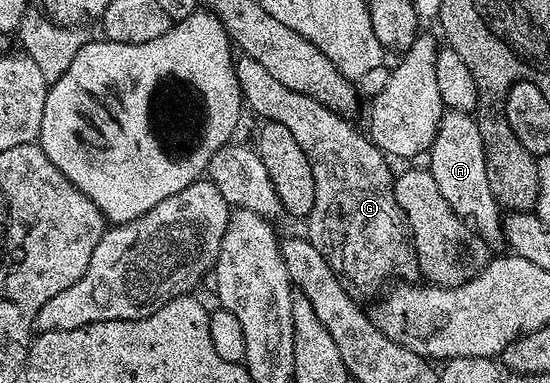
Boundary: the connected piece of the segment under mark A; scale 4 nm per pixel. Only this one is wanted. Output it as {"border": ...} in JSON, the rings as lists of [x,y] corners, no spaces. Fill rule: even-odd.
{"border":[[[445,111],[438,134],[426,153],[426,167],[432,173],[434,182],[438,182],[438,191],[452,207],[452,212],[458,214],[458,218],[462,218],[485,244],[495,246],[504,240],[502,209],[494,194],[490,194],[482,134],[478,134],[478,126],[471,115]]]}

